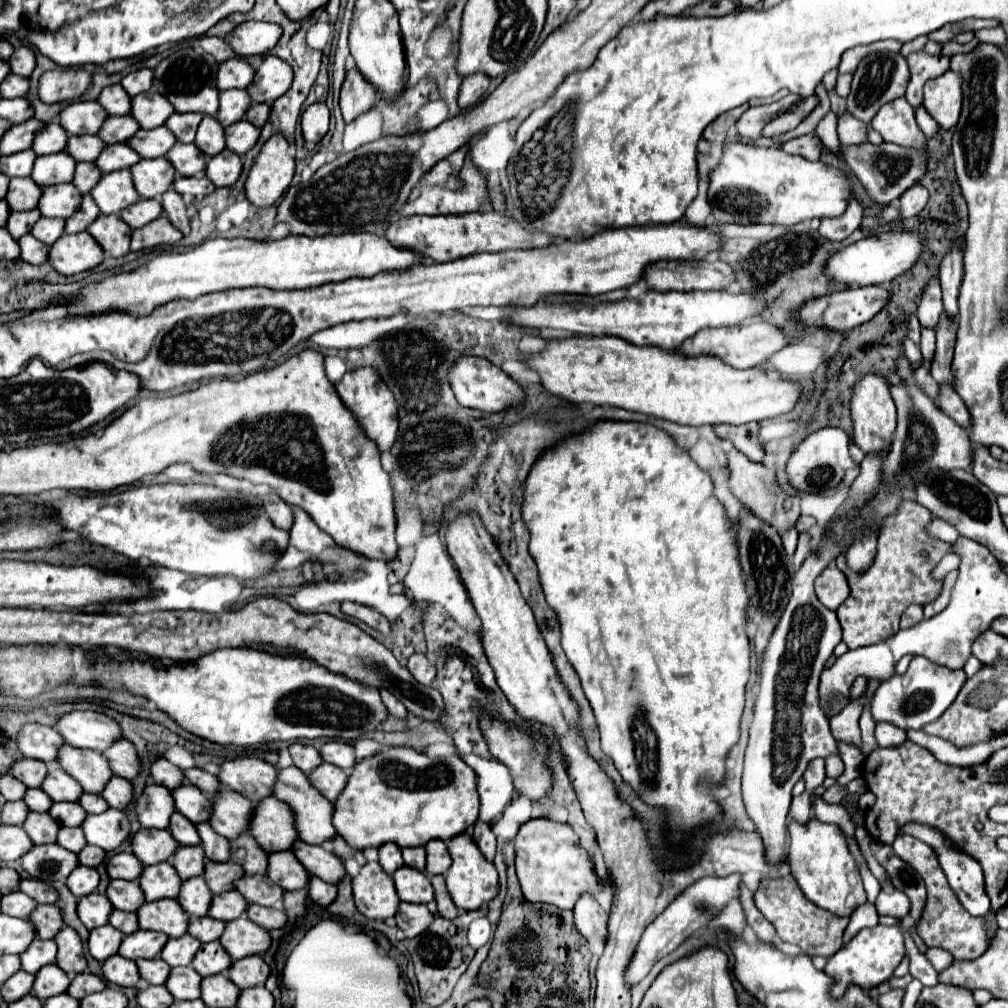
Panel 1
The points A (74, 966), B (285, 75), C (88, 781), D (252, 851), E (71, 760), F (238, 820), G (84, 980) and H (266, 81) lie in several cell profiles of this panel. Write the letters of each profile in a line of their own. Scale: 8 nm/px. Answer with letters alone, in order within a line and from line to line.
A
B H
C E
D
F
G

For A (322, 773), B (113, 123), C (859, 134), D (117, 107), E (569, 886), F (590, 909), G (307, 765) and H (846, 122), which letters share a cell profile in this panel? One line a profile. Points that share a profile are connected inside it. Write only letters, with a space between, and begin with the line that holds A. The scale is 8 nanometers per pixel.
A
B
C H
D
E
F
G

